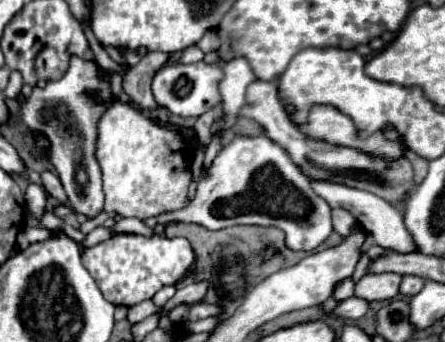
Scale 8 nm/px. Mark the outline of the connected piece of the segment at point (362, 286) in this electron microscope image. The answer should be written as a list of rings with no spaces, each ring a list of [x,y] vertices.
[[[366,274],[356,282],[356,296],[364,300],[390,300],[398,294],[400,274]]]

